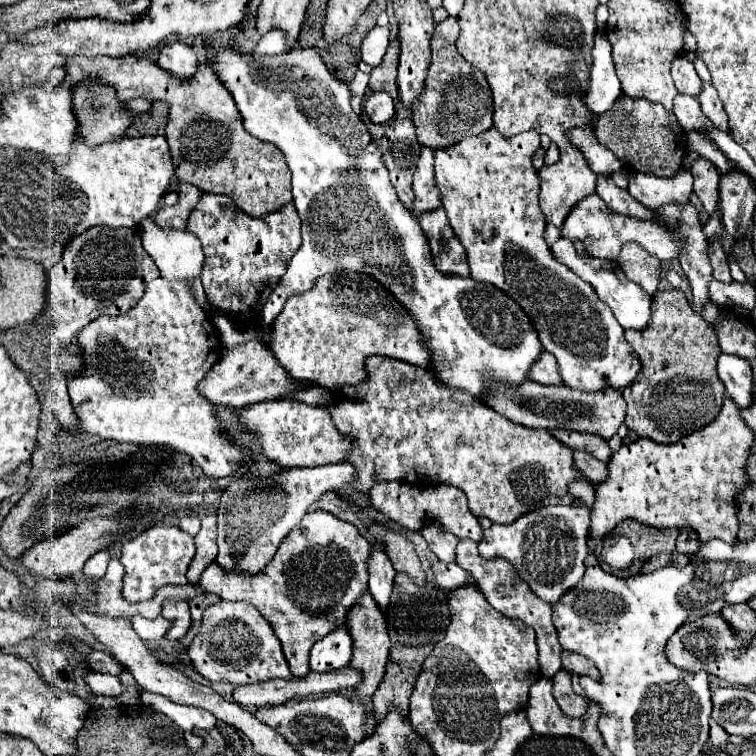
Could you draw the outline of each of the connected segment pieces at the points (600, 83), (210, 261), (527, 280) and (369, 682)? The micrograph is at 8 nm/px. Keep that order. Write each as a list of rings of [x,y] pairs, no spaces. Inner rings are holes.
[[[598,29],[596,39],[594,39],[594,65],[590,73],[590,85],[586,89],[586,99],[584,103],[594,115],[602,115],[608,111],[614,101],[622,93],[620,79],[614,71],[614,61],[612,61],[612,47],[610,41],[606,39],[604,29]]]
[[[202,193],[198,207],[190,211],[186,229],[200,239],[202,251],[206,253],[202,285],[214,307],[228,311],[228,317],[240,327],[258,329],[266,297],[278,285],[280,277],[286,273],[288,261],[302,243],[296,207],[288,203],[266,217],[254,219],[244,215],[228,195]]]
[[[492,127],[484,135],[466,137],[454,147],[434,151],[436,183],[442,195],[442,205],[448,213],[456,237],[466,249],[470,277],[480,283],[496,285],[522,305],[522,309],[530,315],[534,327],[538,329],[542,345],[556,357],[564,385],[580,391],[598,391],[606,385],[624,389],[642,371],[638,355],[634,355],[634,349],[626,343],[624,329],[614,319],[612,311],[596,297],[594,289],[578,275],[574,275],[568,267],[558,263],[544,241],[546,221],[542,219],[542,211],[538,207],[540,183],[536,169],[530,163],[530,157],[538,147],[540,135],[536,131],[506,139],[496,127]]]
[[[366,593],[348,613],[348,627],[350,627],[350,633],[354,637],[354,653],[352,653],[352,661],[350,661],[350,667],[354,669],[360,669],[364,673],[364,683],[358,685],[358,693],[360,695],[366,695],[370,697],[376,687],[380,685],[382,681],[382,675],[384,675],[384,667],[386,667],[386,661],[388,661],[388,653],[390,653],[390,639],[388,639],[388,631],[386,631],[386,619],[382,619],[382,611],[378,609],[378,605],[374,603],[372,595]]]

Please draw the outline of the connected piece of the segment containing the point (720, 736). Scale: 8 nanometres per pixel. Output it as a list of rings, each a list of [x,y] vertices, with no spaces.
[[[710,721],[710,741],[712,741],[712,745],[726,747],[728,745],[728,737],[730,735],[726,735],[726,731],[722,731],[722,727],[718,727],[718,723]]]

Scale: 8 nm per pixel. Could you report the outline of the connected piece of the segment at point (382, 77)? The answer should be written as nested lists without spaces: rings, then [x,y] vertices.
[[[396,35],[396,39],[390,43],[384,61],[372,69],[370,73],[370,91],[386,91],[392,97],[398,97],[398,89],[396,89],[396,77],[398,77],[398,55],[400,55],[400,39]]]

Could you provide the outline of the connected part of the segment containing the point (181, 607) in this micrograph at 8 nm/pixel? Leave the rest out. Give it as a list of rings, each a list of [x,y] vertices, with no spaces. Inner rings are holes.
[[[166,601],[166,605],[162,605],[162,615],[166,619],[172,621],[172,627],[166,633],[166,639],[170,641],[178,641],[186,635],[188,627],[190,627],[190,611],[186,603],[178,603],[178,601]]]

